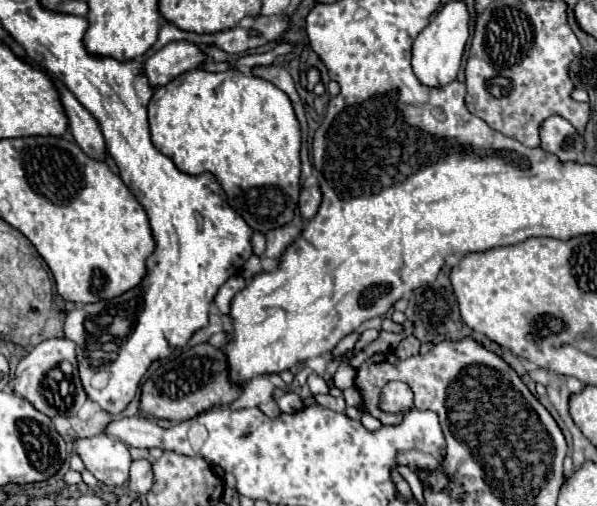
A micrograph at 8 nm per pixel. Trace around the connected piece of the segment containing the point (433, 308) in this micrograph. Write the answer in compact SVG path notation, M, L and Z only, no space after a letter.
M446 265L442 271L440 271L440 275L436 277L436 281L434 283L428 283L428 285L422 285L422 287L418 287L418 289L414 289L412 293L408 293L408 309L406 309L406 317L414 323L414 327L416 327L416 331L414 331L414 335L422 341L422 343L426 343L426 341L432 341L432 343L440 343L440 341L444 341L444 339L460 339L460 337L472 337L472 339L476 339L476 341L480 341L486 349L492 349L494 353L498 353L500 357L504 357L506 361L510 361L512 363L512 357L506 353L506 349L504 347L500 347L498 343L494 343L494 341L490 341L488 337L484 337L484 335L480 335L480 333L476 333L476 331L472 331L462 319L460 319L460 311L458 311L458 303L456 303L456 299L452 297L452 285L450 285L450 271L452 271L452 267L450 265Z

